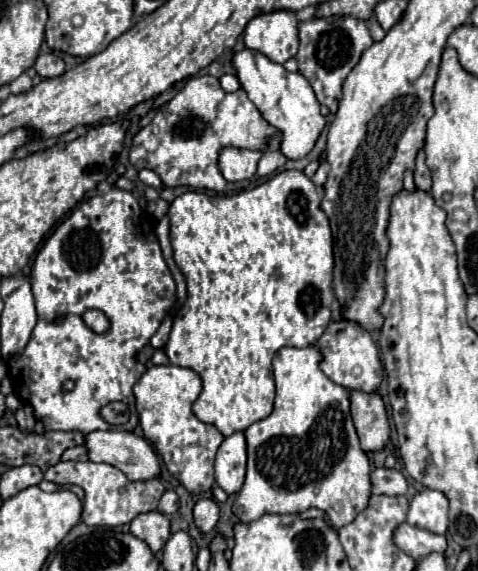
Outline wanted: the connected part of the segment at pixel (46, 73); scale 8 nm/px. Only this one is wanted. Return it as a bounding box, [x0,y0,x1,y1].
[35,52,65,78]

